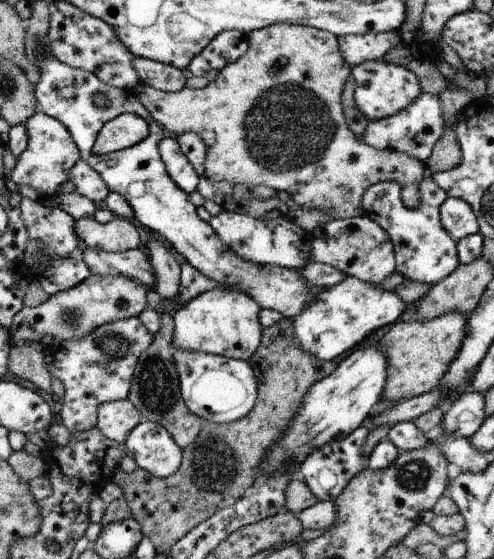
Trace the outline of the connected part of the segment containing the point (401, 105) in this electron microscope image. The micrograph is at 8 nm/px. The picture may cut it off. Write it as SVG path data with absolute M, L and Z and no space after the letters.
M388 61L365 62L351 67L355 80L354 102L356 108L369 121L393 117L408 108L422 93L418 77L403 66L396 66Z

